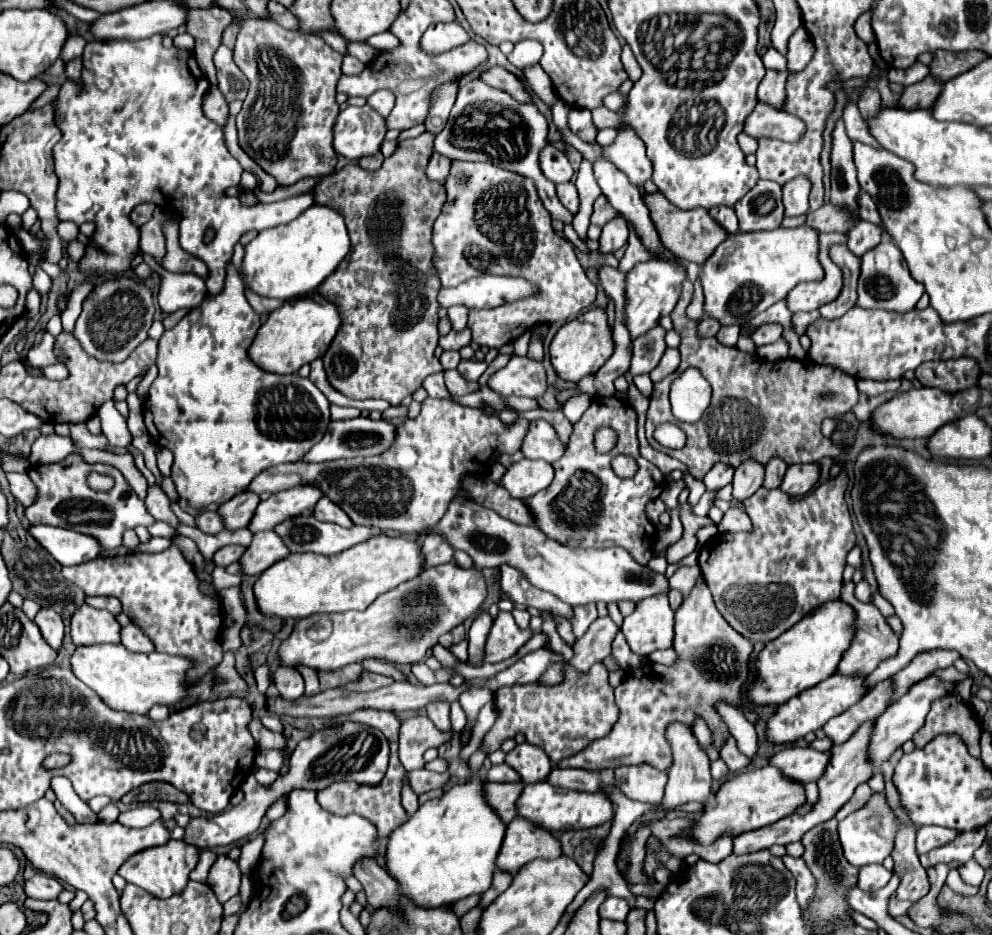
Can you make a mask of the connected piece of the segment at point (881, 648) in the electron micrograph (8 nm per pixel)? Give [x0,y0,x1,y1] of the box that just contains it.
[836,581,898,677]

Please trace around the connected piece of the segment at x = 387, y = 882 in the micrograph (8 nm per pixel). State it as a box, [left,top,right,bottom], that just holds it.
[354,861,400,909]

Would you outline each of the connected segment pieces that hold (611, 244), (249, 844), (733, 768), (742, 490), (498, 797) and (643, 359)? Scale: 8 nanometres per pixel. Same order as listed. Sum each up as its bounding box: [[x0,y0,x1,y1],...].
[[600,217,630,253],[238,833,264,874],[720,737,750,773],[732,457,764,501],[484,783,522,823],[630,325,666,375]]

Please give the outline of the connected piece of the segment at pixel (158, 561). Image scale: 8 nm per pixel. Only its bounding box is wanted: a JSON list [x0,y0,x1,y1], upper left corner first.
[62,545,222,677]

